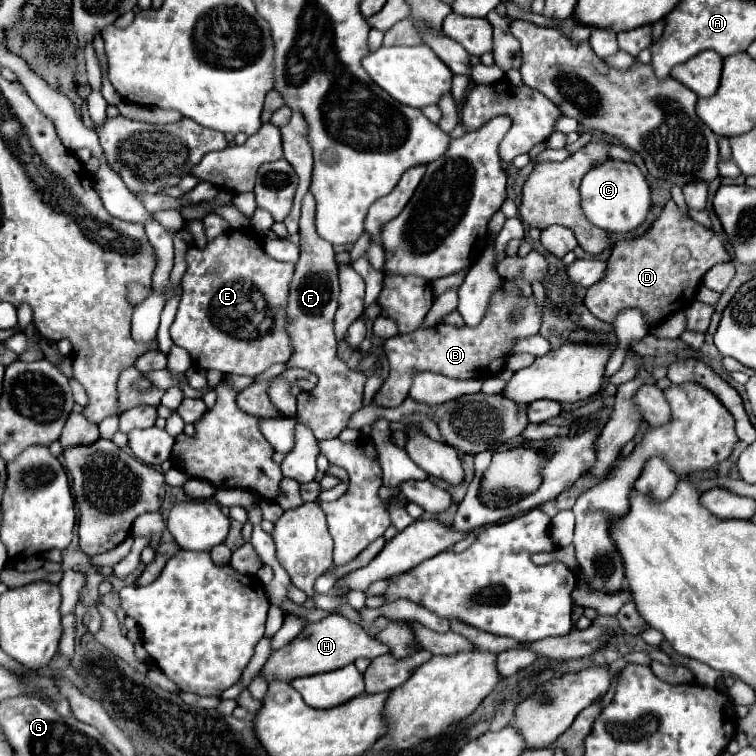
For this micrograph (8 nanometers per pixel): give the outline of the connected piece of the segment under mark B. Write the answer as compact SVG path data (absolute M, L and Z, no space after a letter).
M498 290L488 306L484 320L476 328L456 328L450 324L436 324L430 328L418 328L406 336L392 336L384 342L384 354L390 362L390 374L374 396L376 406L398 406L412 386L412 378L418 372L436 372L448 378L492 378L504 366L510 344L516 336L532 336L540 328L540 312L534 298L506 296Z

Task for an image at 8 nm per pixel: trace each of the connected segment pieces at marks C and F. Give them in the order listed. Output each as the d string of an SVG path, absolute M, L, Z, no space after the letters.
M606 160L598 166L594 166L582 180L580 186L582 196L582 210L584 216L598 228L604 228L608 232L630 232L638 228L648 210L650 210L650 188L640 172L640 168L632 162L620 162L620 160Z
M310 192L304 196L300 216L300 260L296 264L294 280L290 284L288 298L288 332L292 336L294 354L288 360L288 368L304 368L318 376L314 390L302 391L297 396L298 421L308 424L318 440L336 438L350 422L350 416L362 408L362 392L366 376L348 370L344 362L336 358L334 336L334 312L338 306L338 278L332 244L324 242L316 234L315 199Z

